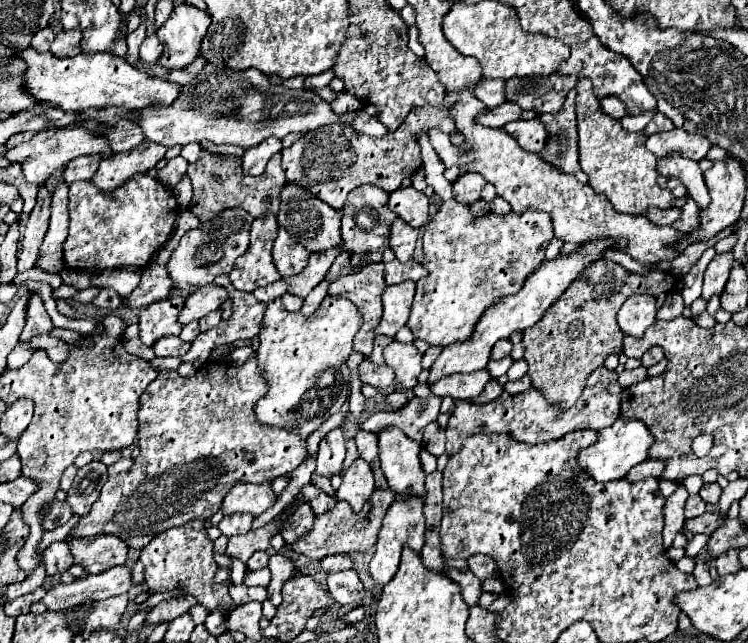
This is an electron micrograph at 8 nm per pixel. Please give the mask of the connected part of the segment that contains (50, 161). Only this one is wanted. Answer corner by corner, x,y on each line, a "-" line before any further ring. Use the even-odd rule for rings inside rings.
47,128
41,130
33,136
31,142
23,142
15,148
7,150
7,160
11,162
21,162
23,170
29,172
29,182
33,184
43,184
55,170
63,168
69,160
77,158
77,156
95,156
99,154
103,160
113,156
115,152
109,146
107,136
97,136
85,128

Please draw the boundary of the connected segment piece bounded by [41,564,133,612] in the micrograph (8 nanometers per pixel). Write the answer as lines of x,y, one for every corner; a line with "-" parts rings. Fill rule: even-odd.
133,564
113,566
97,576
87,576
83,580
73,580
71,584
57,584
47,590
41,600
47,610
59,612
73,606
81,606
89,600
107,600
111,596
125,594
131,588

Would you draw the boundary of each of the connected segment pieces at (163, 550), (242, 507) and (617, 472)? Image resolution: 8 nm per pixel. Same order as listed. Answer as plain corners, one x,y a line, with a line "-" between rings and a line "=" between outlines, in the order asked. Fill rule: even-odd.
193,520
181,528
171,528
155,536
143,550
139,560
145,566
145,584
149,590
165,590
175,592
181,590
183,594
193,596
201,606
207,608
207,612
219,610
223,616
227,616
235,604
229,594
231,580
225,580
221,584
215,582
217,562
213,558
213,542
207,536
207,530
203,528
201,520
=
269,482
265,484
235,484
223,500
223,516
231,516
233,512
245,512
251,516
263,514
269,506
273,506
275,496
271,492
=
619,418
613,426
603,428
597,434
599,434
597,442
591,444
589,448
583,448
577,456
579,468
583,472
587,472
589,476
593,476
593,480
597,480
597,482
611,482
611,480
623,478
629,472
629,468
633,468
635,464
639,464
647,458
647,450
653,444
653,436
641,420

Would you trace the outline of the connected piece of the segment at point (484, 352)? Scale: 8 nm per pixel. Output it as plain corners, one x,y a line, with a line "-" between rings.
599,238
599,240
591,240
587,244
583,244
583,248
575,254
569,254
569,256
557,256
553,260
545,260
527,280
525,280
525,286
521,288
521,292
517,292
515,296
509,296
505,298
503,302
495,304
493,308
489,308
481,320
477,322
475,326
475,332
473,336
463,342
463,344
451,344
447,346
439,358
435,360
435,364
431,366
429,370
429,378
427,378
427,386
433,386
435,380
441,380
445,376
451,376
451,374
469,374
469,372
477,372
477,370
483,370
489,362
489,354
491,354
491,348
495,346
497,340
501,338
509,338
513,332
517,330
527,330
531,328
533,324
537,324
541,320
541,316
545,314
545,310
549,308
549,304
553,304
557,300
557,296
561,296
567,286
581,274
581,270
585,266
589,266
593,260
601,258
601,254
607,250
607,248
619,248
623,250
625,248
625,240
621,240
617,246
611,242
611,240
605,240
605,238

